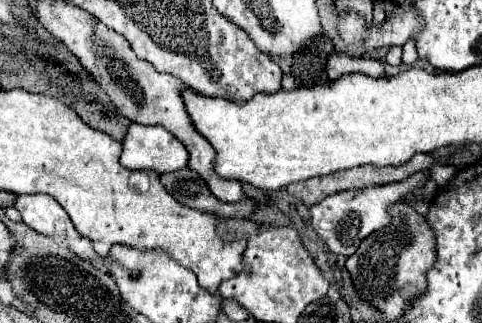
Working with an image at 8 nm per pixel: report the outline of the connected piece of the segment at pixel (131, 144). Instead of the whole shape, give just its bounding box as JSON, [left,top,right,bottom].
[120,124,188,174]

